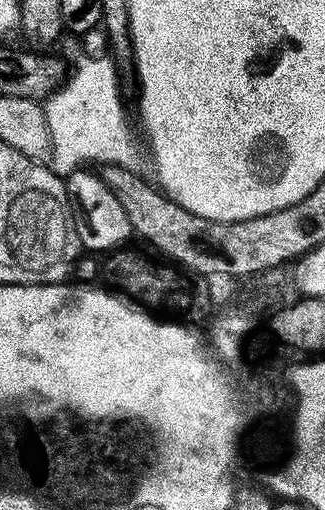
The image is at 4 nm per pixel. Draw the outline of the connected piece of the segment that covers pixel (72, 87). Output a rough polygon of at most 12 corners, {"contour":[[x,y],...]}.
{"contour":[[78,61],[43,101],[59,159],[131,169],[117,69]]}

